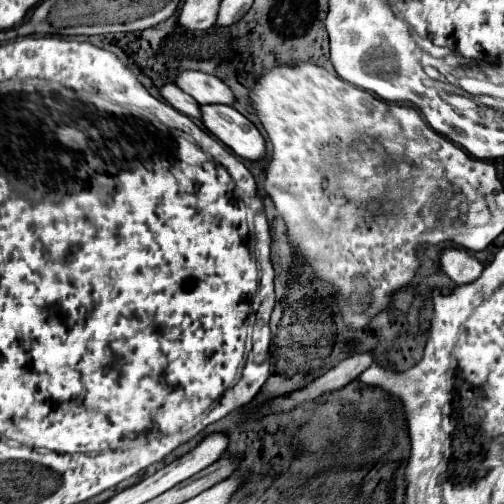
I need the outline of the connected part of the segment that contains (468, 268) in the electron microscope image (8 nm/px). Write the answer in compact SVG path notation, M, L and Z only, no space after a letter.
M444 247L440 251L440 269L456 285L472 283L484 271L482 263L471 252L460 247Z

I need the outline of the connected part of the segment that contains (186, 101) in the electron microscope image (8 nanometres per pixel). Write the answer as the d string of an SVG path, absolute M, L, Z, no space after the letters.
M164 85L160 89L162 97L178 111L186 113L188 117L192 119L200 119L202 117L202 111L200 111L200 103L196 103L190 95L186 95L178 85Z

